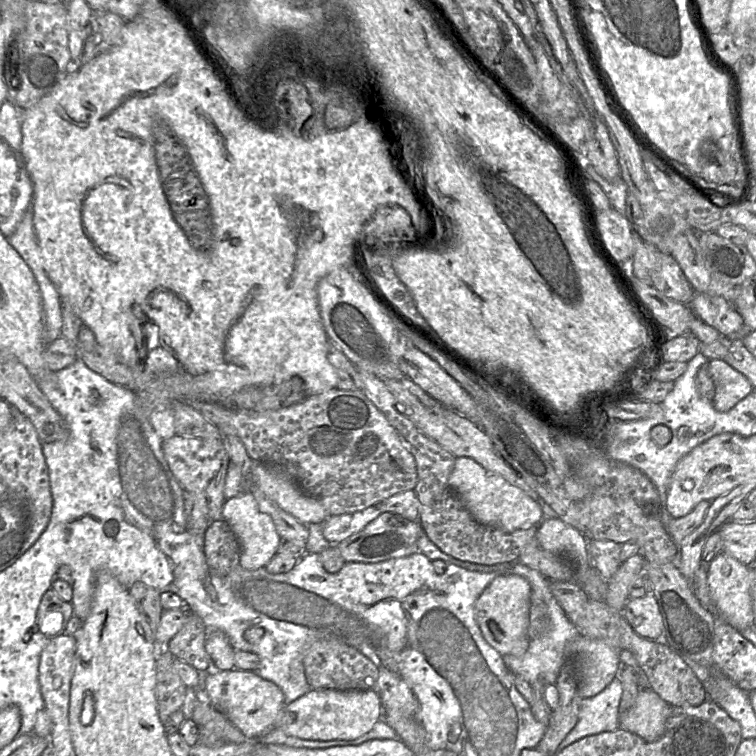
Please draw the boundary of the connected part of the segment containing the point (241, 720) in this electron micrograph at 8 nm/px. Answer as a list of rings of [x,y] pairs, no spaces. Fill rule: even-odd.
[[[211,668],[202,678],[203,696],[248,740],[257,740],[275,727],[276,719],[286,704],[282,690],[272,681],[260,677],[254,671]]]

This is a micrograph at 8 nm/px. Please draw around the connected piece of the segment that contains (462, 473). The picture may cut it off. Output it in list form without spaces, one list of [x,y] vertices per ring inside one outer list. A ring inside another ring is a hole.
[[[456,457],[449,485],[471,516],[483,525],[513,532],[520,528],[538,526],[543,520],[543,513],[537,500],[522,488],[487,470],[470,457]]]

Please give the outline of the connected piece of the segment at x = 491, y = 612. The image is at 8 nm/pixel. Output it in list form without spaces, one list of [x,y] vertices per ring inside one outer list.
[[[499,575],[483,590],[475,603],[475,618],[483,637],[502,656],[520,656],[528,649],[531,596],[532,587],[526,578]]]

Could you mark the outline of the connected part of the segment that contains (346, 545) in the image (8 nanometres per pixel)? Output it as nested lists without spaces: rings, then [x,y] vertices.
[[[382,513],[359,532],[332,545],[339,550],[345,562],[377,563],[418,552],[417,540],[422,531],[419,520],[408,520],[394,513]]]

